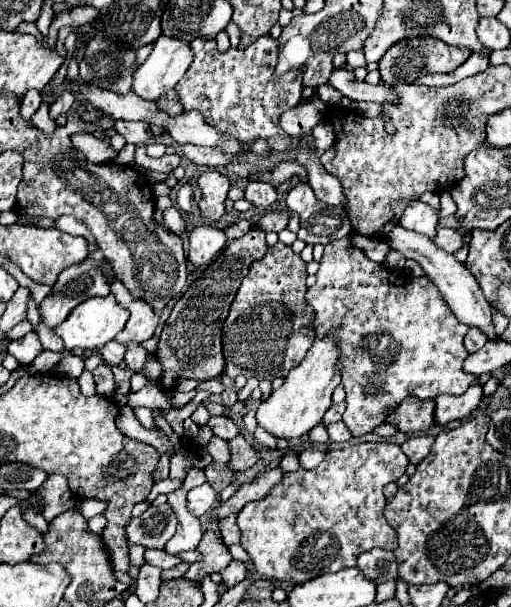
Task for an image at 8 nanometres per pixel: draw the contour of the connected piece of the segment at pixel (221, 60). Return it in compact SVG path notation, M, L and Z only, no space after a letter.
M269 34L253 42L249 48L229 48L225 54L217 52L215 40L197 38L191 42L193 50L193 64L185 72L183 80L175 88L179 94L179 102L183 104L183 110L199 110L203 118L207 118L209 126L215 126L219 134L231 134L231 138L239 138L243 142L243 150L239 154L223 154L223 150L215 148L199 148L195 144L181 146L183 154L195 162L205 164L215 170L223 170L231 164L243 164L245 154L251 152L253 142L257 138L265 138L269 142L269 148L275 154L283 154L291 148L293 138L285 134L279 126L279 116L295 108L301 100L301 74L287 72L279 78L273 76L273 68L277 64L277 40L273 40Z

